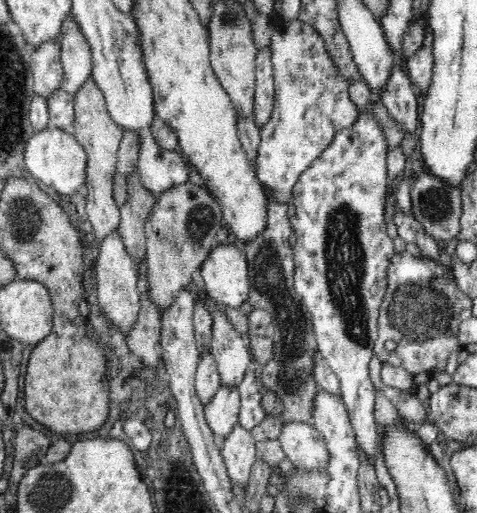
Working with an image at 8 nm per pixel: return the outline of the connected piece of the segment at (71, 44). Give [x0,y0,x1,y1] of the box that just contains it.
[60,16,93,97]

